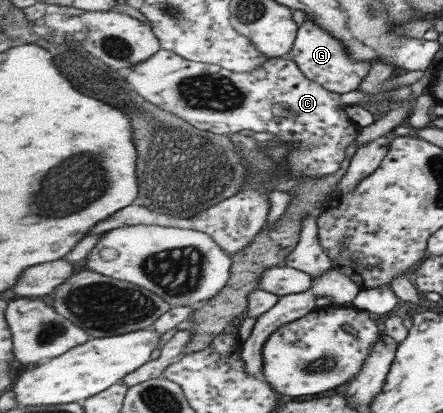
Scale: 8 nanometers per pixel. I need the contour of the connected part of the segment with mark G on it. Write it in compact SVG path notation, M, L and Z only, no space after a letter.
M306 18L305 22L300 26L298 36L293 49L285 56L297 62L302 72L315 83L323 85L325 89L329 89L336 94L349 93L355 91L361 86L361 82L365 80L365 76L371 71L372 61L357 61L351 59L345 45L335 39L331 33L321 29L313 19Z

